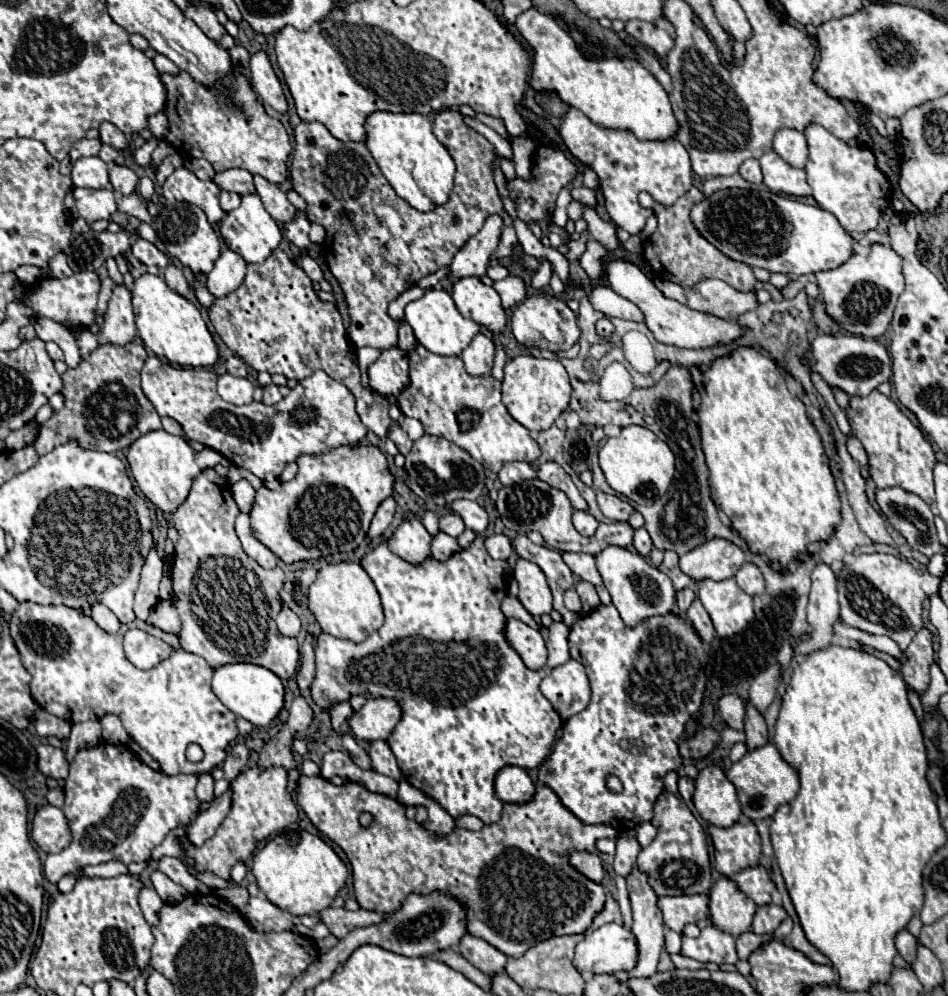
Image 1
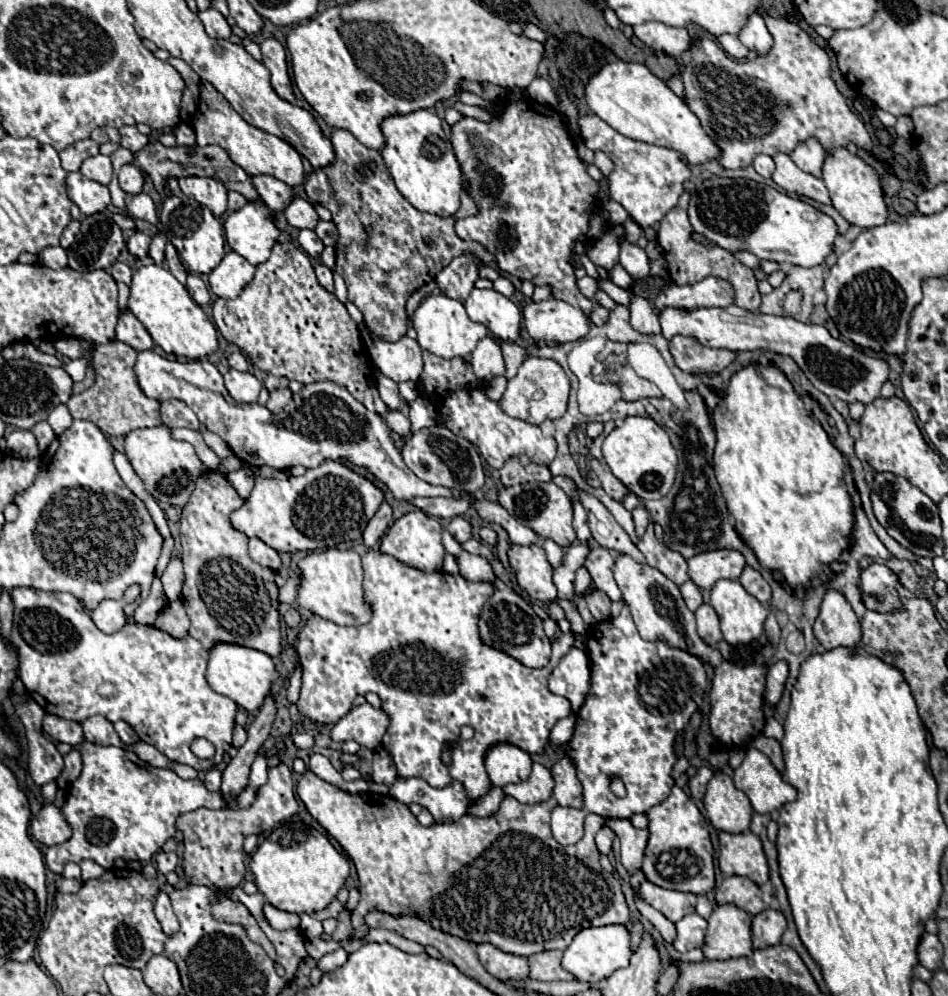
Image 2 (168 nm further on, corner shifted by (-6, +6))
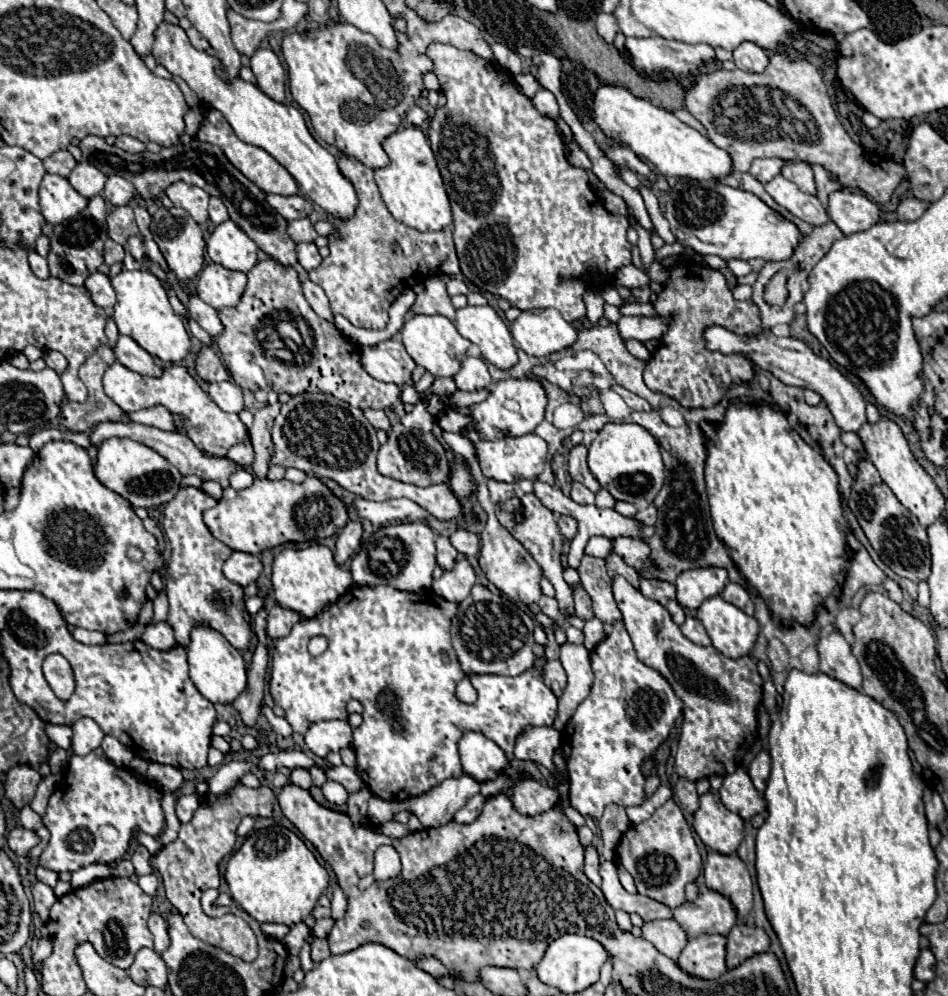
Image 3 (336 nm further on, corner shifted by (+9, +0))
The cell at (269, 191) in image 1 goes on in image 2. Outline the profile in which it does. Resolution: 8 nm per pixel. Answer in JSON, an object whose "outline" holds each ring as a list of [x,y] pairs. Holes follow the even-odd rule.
{"outline":[[[295,198],[287,208],[285,208],[285,218],[287,218],[287,222],[291,224],[291,226],[295,226],[295,228],[309,228],[309,230],[313,230],[315,226],[317,226],[317,222],[319,222],[319,216],[317,216],[317,212],[315,212],[315,208],[307,202],[307,200],[303,200],[303,198]]]}

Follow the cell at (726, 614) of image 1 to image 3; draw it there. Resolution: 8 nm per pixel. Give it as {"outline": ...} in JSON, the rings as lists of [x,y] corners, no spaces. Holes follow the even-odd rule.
{"outline":[[[712,596],[700,604],[696,610],[698,620],[704,624],[712,646],[728,658],[746,656],[756,638],[758,622],[734,604],[726,602],[722,596]]]}

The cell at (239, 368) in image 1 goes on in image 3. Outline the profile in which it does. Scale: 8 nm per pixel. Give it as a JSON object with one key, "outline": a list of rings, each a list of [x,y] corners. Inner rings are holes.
{"outline":[[[202,348],[202,352],[196,358],[196,374],[204,382],[222,382],[230,380],[230,374],[218,354],[212,348]]]}

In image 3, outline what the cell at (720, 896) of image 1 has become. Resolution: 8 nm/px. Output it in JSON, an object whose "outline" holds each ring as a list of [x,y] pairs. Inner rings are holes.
{"outline":[[[700,934],[690,938],[678,958],[680,968],[698,978],[720,978],[726,972],[726,936]]]}

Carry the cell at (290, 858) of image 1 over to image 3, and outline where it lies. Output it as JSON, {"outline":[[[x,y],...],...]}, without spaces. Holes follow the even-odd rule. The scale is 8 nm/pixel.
{"outline":[[[270,826],[248,834],[242,848],[228,860],[224,874],[230,896],[258,922],[300,924],[314,910],[328,886],[328,872],[306,844],[284,826]]]}

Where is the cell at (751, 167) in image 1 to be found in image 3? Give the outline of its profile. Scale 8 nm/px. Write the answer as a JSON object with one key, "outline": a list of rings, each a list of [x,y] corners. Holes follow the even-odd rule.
{"outline":[[[780,158],[754,160],[754,162],[752,162],[752,166],[750,166],[750,174],[752,174],[758,182],[766,184],[766,182],[768,182],[768,180],[772,180],[776,174],[780,174],[782,166],[784,166],[784,160],[780,160]]]}

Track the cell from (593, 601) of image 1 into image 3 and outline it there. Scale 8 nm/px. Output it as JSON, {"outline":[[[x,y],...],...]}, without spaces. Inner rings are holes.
{"outline":[[[598,618],[586,620],[586,622],[584,622],[584,636],[586,636],[584,646],[586,646],[588,650],[596,648],[596,644],[598,644],[600,640],[604,640],[604,636],[606,636],[604,630],[602,630],[602,622],[600,622]]]}

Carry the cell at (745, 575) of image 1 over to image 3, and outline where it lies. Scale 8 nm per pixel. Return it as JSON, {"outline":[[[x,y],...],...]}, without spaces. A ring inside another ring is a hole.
{"outline":[[[728,582],[726,588],[724,588],[724,592],[722,592],[722,598],[728,600],[730,604],[738,606],[740,610],[744,610],[748,616],[754,614],[754,602],[750,600],[748,592],[746,592],[740,584],[736,584],[736,582]]]}

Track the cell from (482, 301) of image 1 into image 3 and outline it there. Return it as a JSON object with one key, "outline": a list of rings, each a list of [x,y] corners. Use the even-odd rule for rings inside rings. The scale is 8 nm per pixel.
{"outline":[[[464,306],[456,310],[456,330],[464,338],[474,342],[482,350],[482,356],[494,366],[508,370],[516,364],[518,356],[516,356],[516,346],[512,344],[512,334],[508,332],[506,322],[498,316],[498,312],[492,306]]]}

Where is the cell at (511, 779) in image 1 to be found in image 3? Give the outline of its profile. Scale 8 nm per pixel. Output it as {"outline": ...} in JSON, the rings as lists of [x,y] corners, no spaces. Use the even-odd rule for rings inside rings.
{"outline":[[[466,732],[458,742],[458,752],[464,772],[478,782],[496,780],[508,768],[504,750],[480,732]]]}

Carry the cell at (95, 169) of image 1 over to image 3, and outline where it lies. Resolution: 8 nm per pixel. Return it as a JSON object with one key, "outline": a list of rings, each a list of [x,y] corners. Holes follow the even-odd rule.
{"outline":[[[88,162],[76,164],[76,168],[68,176],[68,180],[86,198],[98,196],[104,190],[104,184],[106,184],[106,176],[96,166],[92,166]]]}

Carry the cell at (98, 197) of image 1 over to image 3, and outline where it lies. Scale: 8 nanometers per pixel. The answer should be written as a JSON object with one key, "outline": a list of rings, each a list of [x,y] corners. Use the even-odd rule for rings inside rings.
{"outline":[[[46,174],[40,184],[40,206],[46,222],[60,224],[88,206],[88,198],[80,196],[72,184],[58,174]]]}

